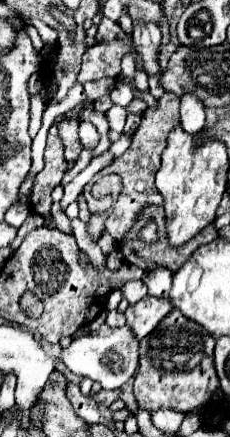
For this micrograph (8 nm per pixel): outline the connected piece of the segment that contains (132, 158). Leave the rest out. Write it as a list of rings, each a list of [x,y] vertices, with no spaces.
[[[166,92],[158,100],[156,112],[144,112],[142,124],[136,130],[130,148],[114,164],[108,166],[108,174],[110,172],[116,172],[122,178],[122,192],[116,198],[116,202],[112,206],[112,214],[108,216],[108,222],[106,222],[106,232],[116,242],[120,242],[120,238],[124,238],[124,234],[134,226],[134,220],[138,218],[138,214],[146,206],[152,206],[152,204],[154,206],[160,206],[162,204],[162,196],[158,194],[158,190],[154,186],[154,174],[156,174],[156,170],[160,166],[160,156],[162,156],[164,148],[166,148],[166,140],[168,140],[168,134],[170,134],[172,126],[178,126],[180,124],[178,106],[180,106],[180,98],[176,94]]]

